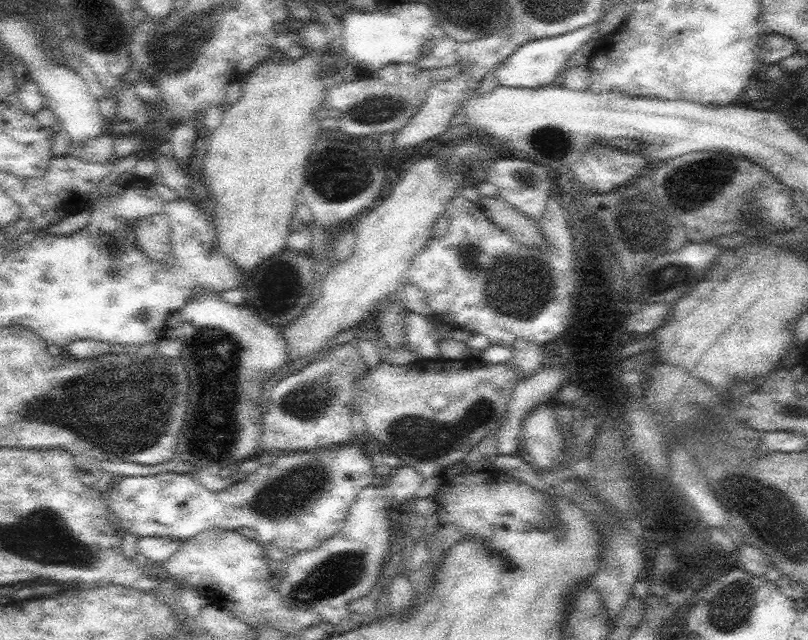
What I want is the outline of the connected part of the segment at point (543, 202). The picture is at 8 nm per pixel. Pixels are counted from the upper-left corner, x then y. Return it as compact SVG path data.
M498 158L487 175L488 181L498 186L502 198L505 198L516 210L540 222L553 194L551 175L546 167L526 160Z

